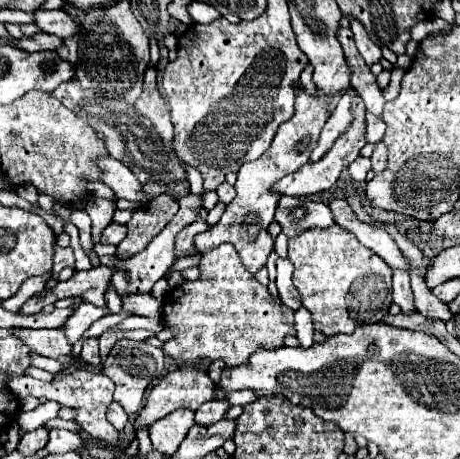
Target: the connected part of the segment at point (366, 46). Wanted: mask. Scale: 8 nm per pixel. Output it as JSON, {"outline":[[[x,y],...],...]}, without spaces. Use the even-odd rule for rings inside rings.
{"outline":[[[351,19],[351,31],[353,31],[353,37],[355,37],[355,43],[357,43],[357,49],[361,53],[361,57],[365,59],[365,63],[371,67],[373,63],[379,63],[381,59],[381,49],[369,39],[367,31],[363,29],[363,25],[355,19]]]}

